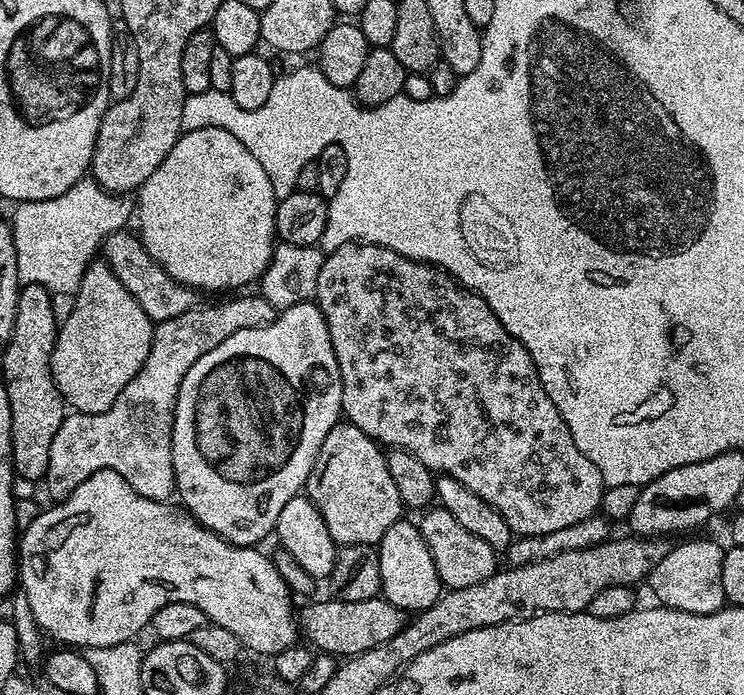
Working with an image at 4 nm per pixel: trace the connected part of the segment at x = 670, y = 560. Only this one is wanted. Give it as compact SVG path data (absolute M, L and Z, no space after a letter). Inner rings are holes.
M688 538L685 544L669 547L666 558L662 558L662 562L658 562L658 566L654 566L654 570L648 575L647 587L652 587L652 592L657 596L659 603L665 608L673 608L674 610L682 610L690 614L710 614L711 612L719 612L725 607L726 601L724 591L722 590L722 558L725 554L723 547L719 548L712 540L692 540L696 538Z

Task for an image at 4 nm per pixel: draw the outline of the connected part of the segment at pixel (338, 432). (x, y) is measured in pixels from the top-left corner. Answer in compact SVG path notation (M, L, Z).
M347 422L334 425L330 434L326 434L326 442L322 442L322 450L318 450L318 458L308 475L306 495L322 514L326 522L326 530L330 530L330 538L334 538L338 546L379 545L386 530L390 530L390 526L394 526L394 522L401 519L405 511L402 498L398 498L398 486L394 486L394 478L390 478L385 449L375 440L371 440L362 430L358 430L358 426Z

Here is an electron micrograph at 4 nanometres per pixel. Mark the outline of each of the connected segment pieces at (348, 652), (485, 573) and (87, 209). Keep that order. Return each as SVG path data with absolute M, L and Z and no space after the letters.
M335 598L308 604L298 612L298 628L303 639L313 649L337 658L357 656L382 642L390 642L406 623L405 613L395 608L389 600L377 598L366 602L342 602Z
M433 506L423 513L418 520L418 527L426 546L430 550L430 558L434 558L434 566L440 575L441 585L445 589L465 588L475 586L478 582L486 582L498 571L498 552L487 545L482 538L470 534L448 509L441 506Z
M85 178L70 186L66 194L58 194L58 198L17 203L16 213L10 216L10 223L14 230L14 250L18 254L18 278L21 285L37 284L50 293L61 292L71 297L80 288L84 271L92 263L106 237L129 227L128 219L131 216L133 219L134 204L128 200L131 199L120 194L110 194L95 180Z

